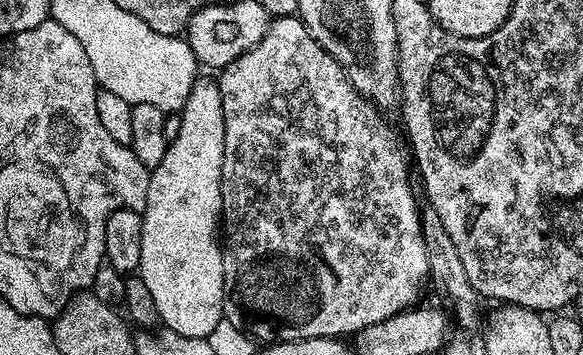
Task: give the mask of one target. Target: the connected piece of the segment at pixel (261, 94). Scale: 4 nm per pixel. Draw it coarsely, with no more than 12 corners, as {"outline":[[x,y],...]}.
{"outline":[[275,17],[220,70],[223,307],[355,335],[429,274],[411,161]]}

